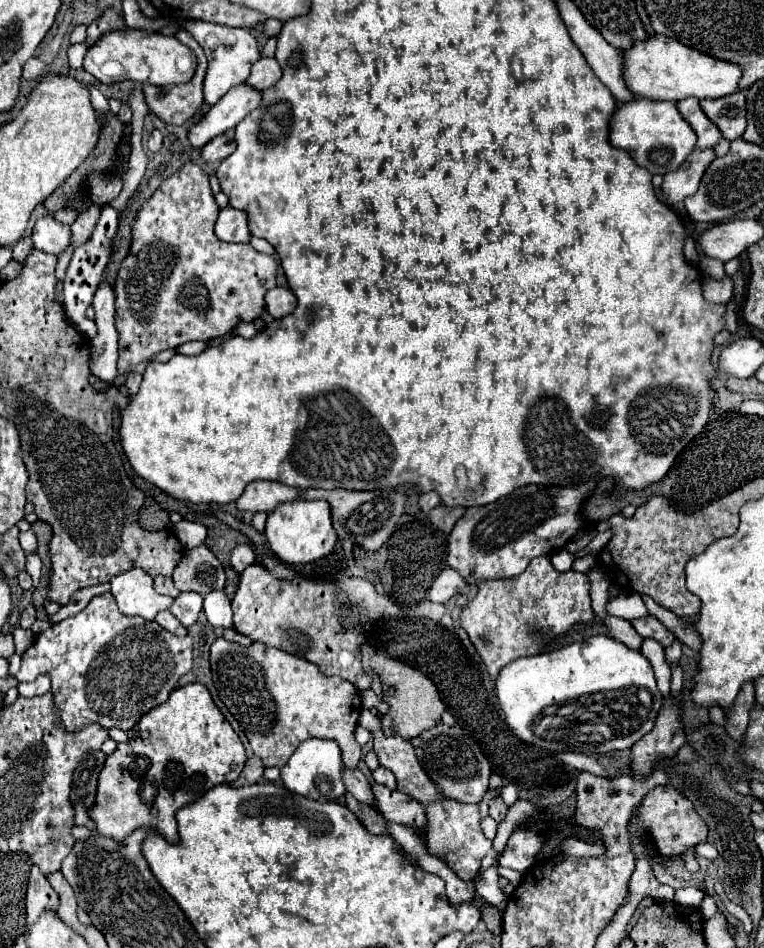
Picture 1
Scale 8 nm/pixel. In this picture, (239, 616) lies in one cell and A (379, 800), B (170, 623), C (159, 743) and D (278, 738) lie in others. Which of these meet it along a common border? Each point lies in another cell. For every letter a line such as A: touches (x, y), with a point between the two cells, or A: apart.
A: apart
B: apart
C: apart
D: touches (309, 661)

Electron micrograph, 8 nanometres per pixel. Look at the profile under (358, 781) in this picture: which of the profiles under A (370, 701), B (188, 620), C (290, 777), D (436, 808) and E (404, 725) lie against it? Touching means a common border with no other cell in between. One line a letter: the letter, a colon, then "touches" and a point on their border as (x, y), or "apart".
A: apart
B: apart
C: touches (342, 780)
D: apart
E: apart

